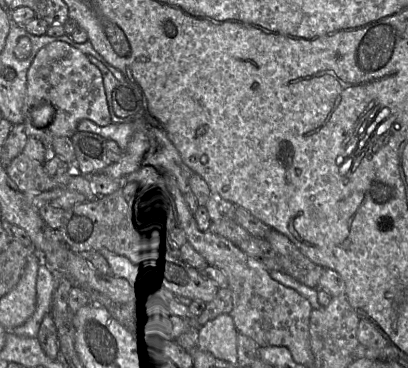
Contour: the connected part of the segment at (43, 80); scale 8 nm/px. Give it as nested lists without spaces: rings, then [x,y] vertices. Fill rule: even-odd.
[[[54,41],[45,45],[34,57],[27,72],[27,91],[22,114],[27,135],[42,142],[49,153],[51,153],[53,138],[71,138],[78,131],[77,126],[81,120],[90,120],[98,126],[107,126],[111,123],[100,71],[83,52],[62,41]],[[45,103],[55,108],[54,118],[47,127],[36,127],[31,119],[31,111]]]

